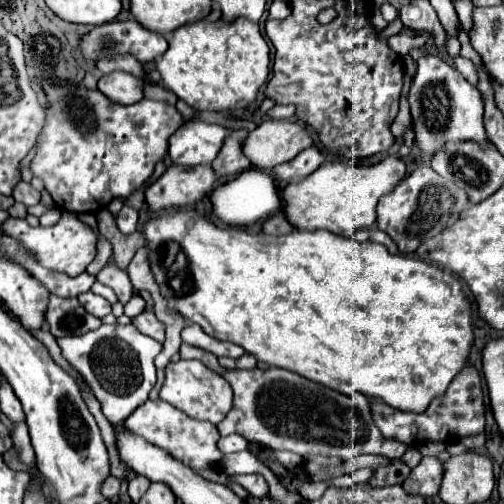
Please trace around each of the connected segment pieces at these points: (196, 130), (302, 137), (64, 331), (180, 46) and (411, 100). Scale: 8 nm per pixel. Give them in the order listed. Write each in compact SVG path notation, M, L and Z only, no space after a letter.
M186 121L170 137L170 159L174 165L194 167L202 163L212 163L224 145L228 129L222 125Z
M266 119L244 141L244 153L258 169L274 169L294 159L300 151L312 147L314 141L304 123Z
M50 295L46 323L56 339L64 335L84 335L102 325L102 321L90 315L76 299L62 299L58 295Z
M238 17L234 23L198 21L176 29L168 51L158 61L164 87L196 111L246 109L258 99L270 73L270 49L256 23Z
M422 55L416 65L418 71L408 91L408 105L420 153L430 159L442 149L442 145L446 145L446 141L474 141L482 145L482 149L488 149L492 141L486 135L484 103L478 89L440 55Z

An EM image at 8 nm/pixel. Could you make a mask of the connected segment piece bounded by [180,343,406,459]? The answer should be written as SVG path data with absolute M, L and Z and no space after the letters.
M182 343L182 359L198 359L206 367L220 373L234 391L234 405L218 431L222 437L238 433L250 443L262 443L272 449L284 449L298 455L330 455L342 459L356 459L364 453L378 453L386 457L402 457L406 445L384 439L370 415L370 401L366 397L366 413L348 395L330 387L314 383L298 373L270 367L270 369L238 369L226 371L220 367L216 355L206 353L194 345Z

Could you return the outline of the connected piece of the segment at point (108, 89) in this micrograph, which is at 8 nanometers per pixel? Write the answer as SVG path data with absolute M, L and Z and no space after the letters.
M122 71L104 75L104 77L98 81L98 89L100 89L110 101L122 103L122 105L138 103L138 101L144 97L142 87L144 87L144 81L142 81L142 79L134 77L132 73L122 73Z

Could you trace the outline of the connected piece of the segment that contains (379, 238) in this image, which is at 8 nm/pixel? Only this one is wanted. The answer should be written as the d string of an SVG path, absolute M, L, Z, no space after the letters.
M370 227L370 229L362 229L362 231L356 231L354 233L354 239L356 241L374 241L374 243L382 243L390 253L398 253L398 249L396 249L396 245L394 245L394 241L386 235L386 233L382 233L378 227Z

